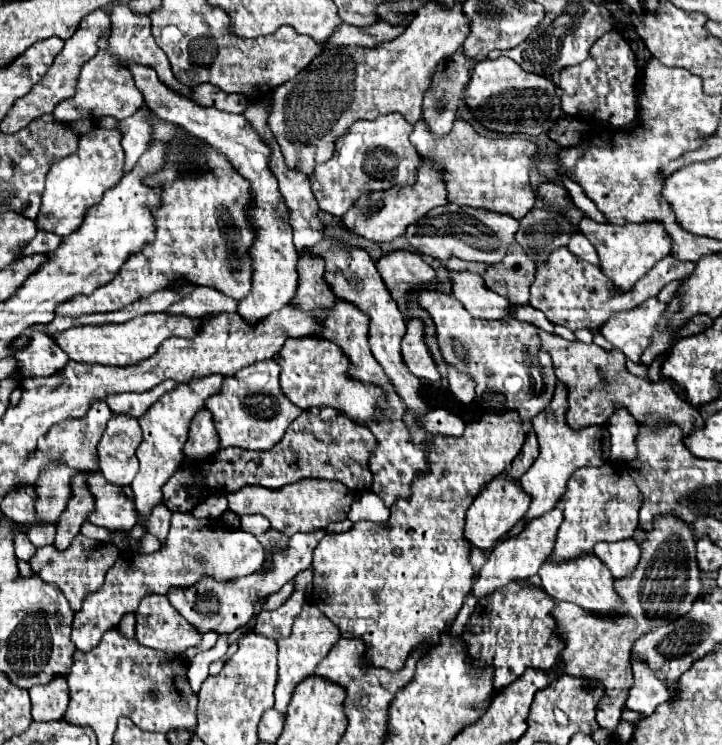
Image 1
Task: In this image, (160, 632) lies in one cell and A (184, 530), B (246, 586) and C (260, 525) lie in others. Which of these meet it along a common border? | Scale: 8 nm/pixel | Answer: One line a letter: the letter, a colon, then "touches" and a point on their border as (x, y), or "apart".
A: touches (148, 595)
B: touches (182, 615)
C: apart

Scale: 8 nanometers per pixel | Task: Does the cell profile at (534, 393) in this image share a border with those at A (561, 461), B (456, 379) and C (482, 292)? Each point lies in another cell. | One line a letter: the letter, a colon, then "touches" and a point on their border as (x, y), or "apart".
A: touches (547, 404)
B: touches (470, 378)
C: touches (472, 315)

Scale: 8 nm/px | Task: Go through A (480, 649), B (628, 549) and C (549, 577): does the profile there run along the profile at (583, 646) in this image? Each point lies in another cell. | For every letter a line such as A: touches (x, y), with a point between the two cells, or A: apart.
A: touches (556, 629)
B: touches (634, 567)
C: touches (582, 608)

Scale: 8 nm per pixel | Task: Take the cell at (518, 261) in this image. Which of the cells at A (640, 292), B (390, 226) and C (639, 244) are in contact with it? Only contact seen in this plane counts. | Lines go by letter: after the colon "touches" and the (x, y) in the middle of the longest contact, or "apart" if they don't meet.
A: touches (531, 284)
B: apart
C: apart

